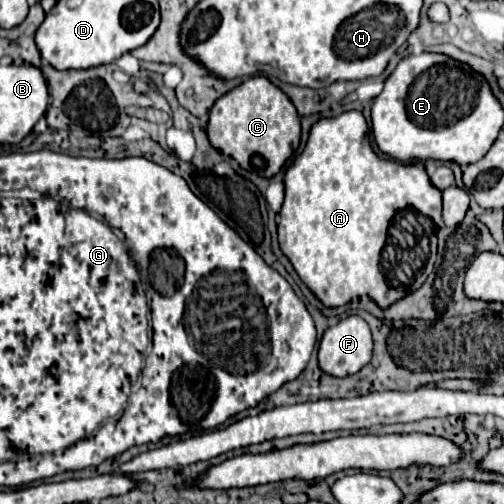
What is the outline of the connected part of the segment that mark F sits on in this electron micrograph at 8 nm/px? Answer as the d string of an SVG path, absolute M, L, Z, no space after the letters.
M346 317L330 327L318 347L320 369L332 377L356 375L372 359L372 335L362 317Z

